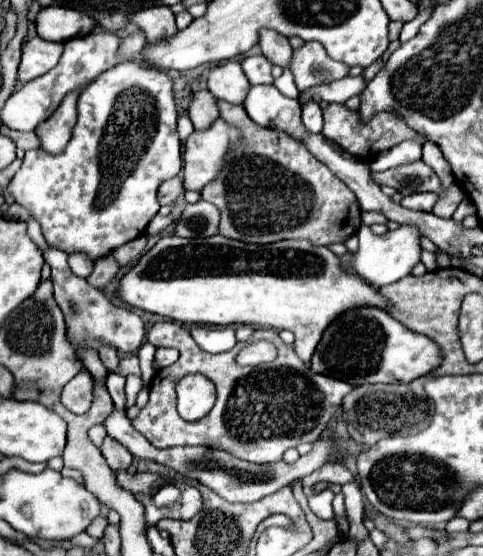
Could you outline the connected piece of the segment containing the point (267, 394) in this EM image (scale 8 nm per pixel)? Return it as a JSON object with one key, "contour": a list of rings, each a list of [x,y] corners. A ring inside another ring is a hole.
{"contour":[[[173,321],[153,325],[147,331],[147,341],[155,347],[177,349],[179,361],[175,361],[169,369],[157,371],[151,381],[149,403],[141,409],[133,427],[151,445],[161,449],[175,445],[209,445],[251,463],[275,463],[287,449],[305,441],[315,443],[353,385],[313,373],[311,367],[301,363],[301,359],[293,353],[293,345],[285,345],[271,329],[257,329],[257,339],[267,339],[273,345],[279,345],[279,355],[273,363],[251,369],[235,365],[235,353],[243,347],[243,343],[237,343],[227,353],[211,355],[199,349],[185,327],[179,327]],[[189,373],[205,375],[217,389],[217,405],[213,411],[193,423],[183,421],[175,409],[175,385]]]}

